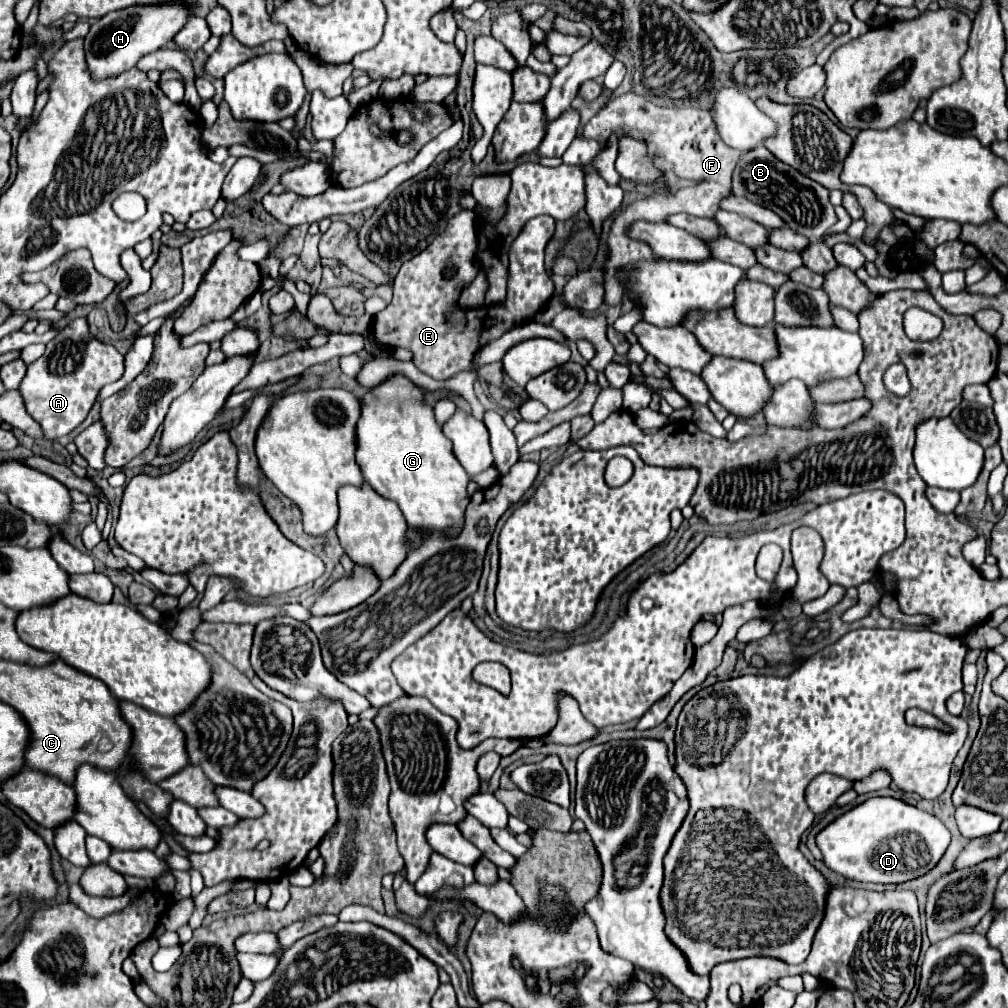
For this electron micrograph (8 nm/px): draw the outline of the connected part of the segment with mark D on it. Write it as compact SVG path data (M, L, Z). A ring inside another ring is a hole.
M870 798L828 824L816 844L830 870L858 882L900 884L930 872L950 844L950 832L940 820L896 798Z

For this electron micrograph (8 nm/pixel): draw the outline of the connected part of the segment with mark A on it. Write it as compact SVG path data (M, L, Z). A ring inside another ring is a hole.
M74 318L48 344L44 356L28 366L20 394L28 414L42 426L44 438L54 440L70 434L88 416L102 386L124 374L124 356L106 342L92 336L86 318Z

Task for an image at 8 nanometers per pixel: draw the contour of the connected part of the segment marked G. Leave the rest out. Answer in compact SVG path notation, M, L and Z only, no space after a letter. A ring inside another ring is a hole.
M392 374L382 384L368 390L362 400L362 414L356 424L356 460L362 468L364 480L384 498L394 500L400 510L404 512L404 518L410 526L432 534L432 532L446 532L450 536L456 536L464 522L464 510L468 506L468 492L466 486L470 481L475 481L481 489L492 486L500 477L496 468L491 467L476 476L468 476L466 470L456 462L456 456L452 454L452 442L444 436L442 426L434 420L432 406L424 400L422 390L410 382L404 374Z

